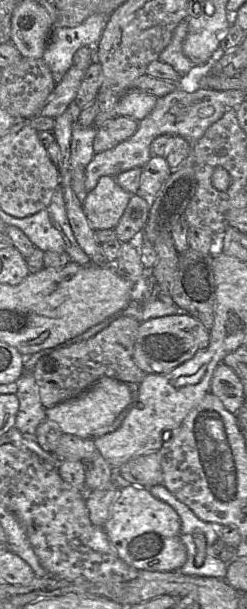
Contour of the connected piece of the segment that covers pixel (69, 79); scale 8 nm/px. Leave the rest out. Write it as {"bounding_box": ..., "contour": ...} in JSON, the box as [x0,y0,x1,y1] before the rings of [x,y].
{"bounding_box":[38,66,85,117],"contour":[[[72,66],[45,101],[38,116],[56,117],[63,114],[73,103],[85,75],[85,70]]]}

